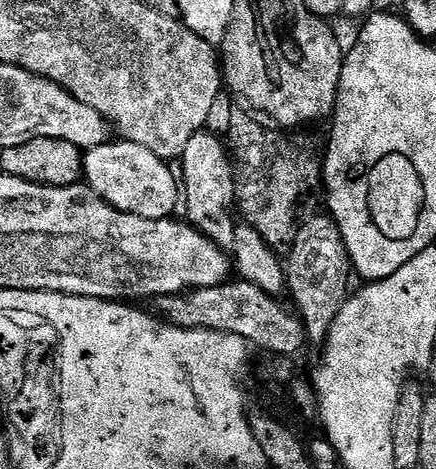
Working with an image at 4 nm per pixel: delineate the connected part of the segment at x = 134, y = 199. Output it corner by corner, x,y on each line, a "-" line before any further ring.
106,141
100,147
91,147
83,155
83,179
90,191
98,198
104,199
109,206
138,215
144,219
168,219
179,207
179,179
176,174
169,172
170,164
164,159
155,157
149,149
141,145
124,141

